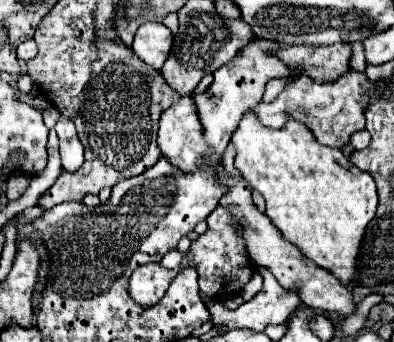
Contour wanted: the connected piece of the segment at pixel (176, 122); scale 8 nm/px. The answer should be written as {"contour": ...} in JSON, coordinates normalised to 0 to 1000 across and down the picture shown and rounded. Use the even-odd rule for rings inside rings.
{"contour":[[[464,281],[454,298],[444,298],[439,310],[429,310],[404,351],[404,404],[398,404],[404,439],[409,450],[459,503],[475,497],[500,497],[505,474],[520,468],[525,456],[525,421],[515,415],[515,368],[510,351],[500,339],[500,316],[485,281]]]}

